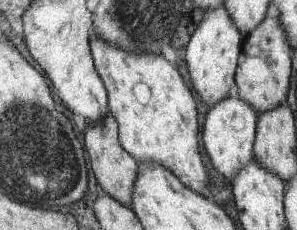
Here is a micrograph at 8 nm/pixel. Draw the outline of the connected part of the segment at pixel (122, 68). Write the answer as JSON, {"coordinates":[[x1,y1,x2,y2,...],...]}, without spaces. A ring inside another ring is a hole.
{"coordinates":[[96,33,92,39,94,62,98,74,108,88,109,112,120,127,121,145,141,164,144,161,160,163,193,191,201,193,208,182,208,172,200,154,200,130,196,120,196,100,190,88,184,84,180,72,163,55,130,52,114,43,106,42]]}

